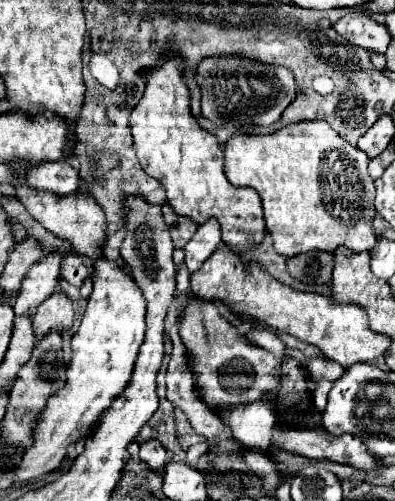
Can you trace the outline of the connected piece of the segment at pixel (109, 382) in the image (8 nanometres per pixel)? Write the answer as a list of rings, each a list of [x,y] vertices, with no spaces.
[[[106,257],[96,259],[92,265],[92,293],[88,297],[88,307],[80,329],[72,337],[72,359],[66,371],[66,385],[60,393],[48,399],[42,421],[34,427],[34,445],[24,453],[22,463],[16,469],[18,479],[30,481],[58,469],[66,455],[66,447],[80,439],[86,429],[98,421],[100,413],[110,407],[112,399],[124,391],[144,341],[144,313],[144,297],[130,273],[118,261]]]

